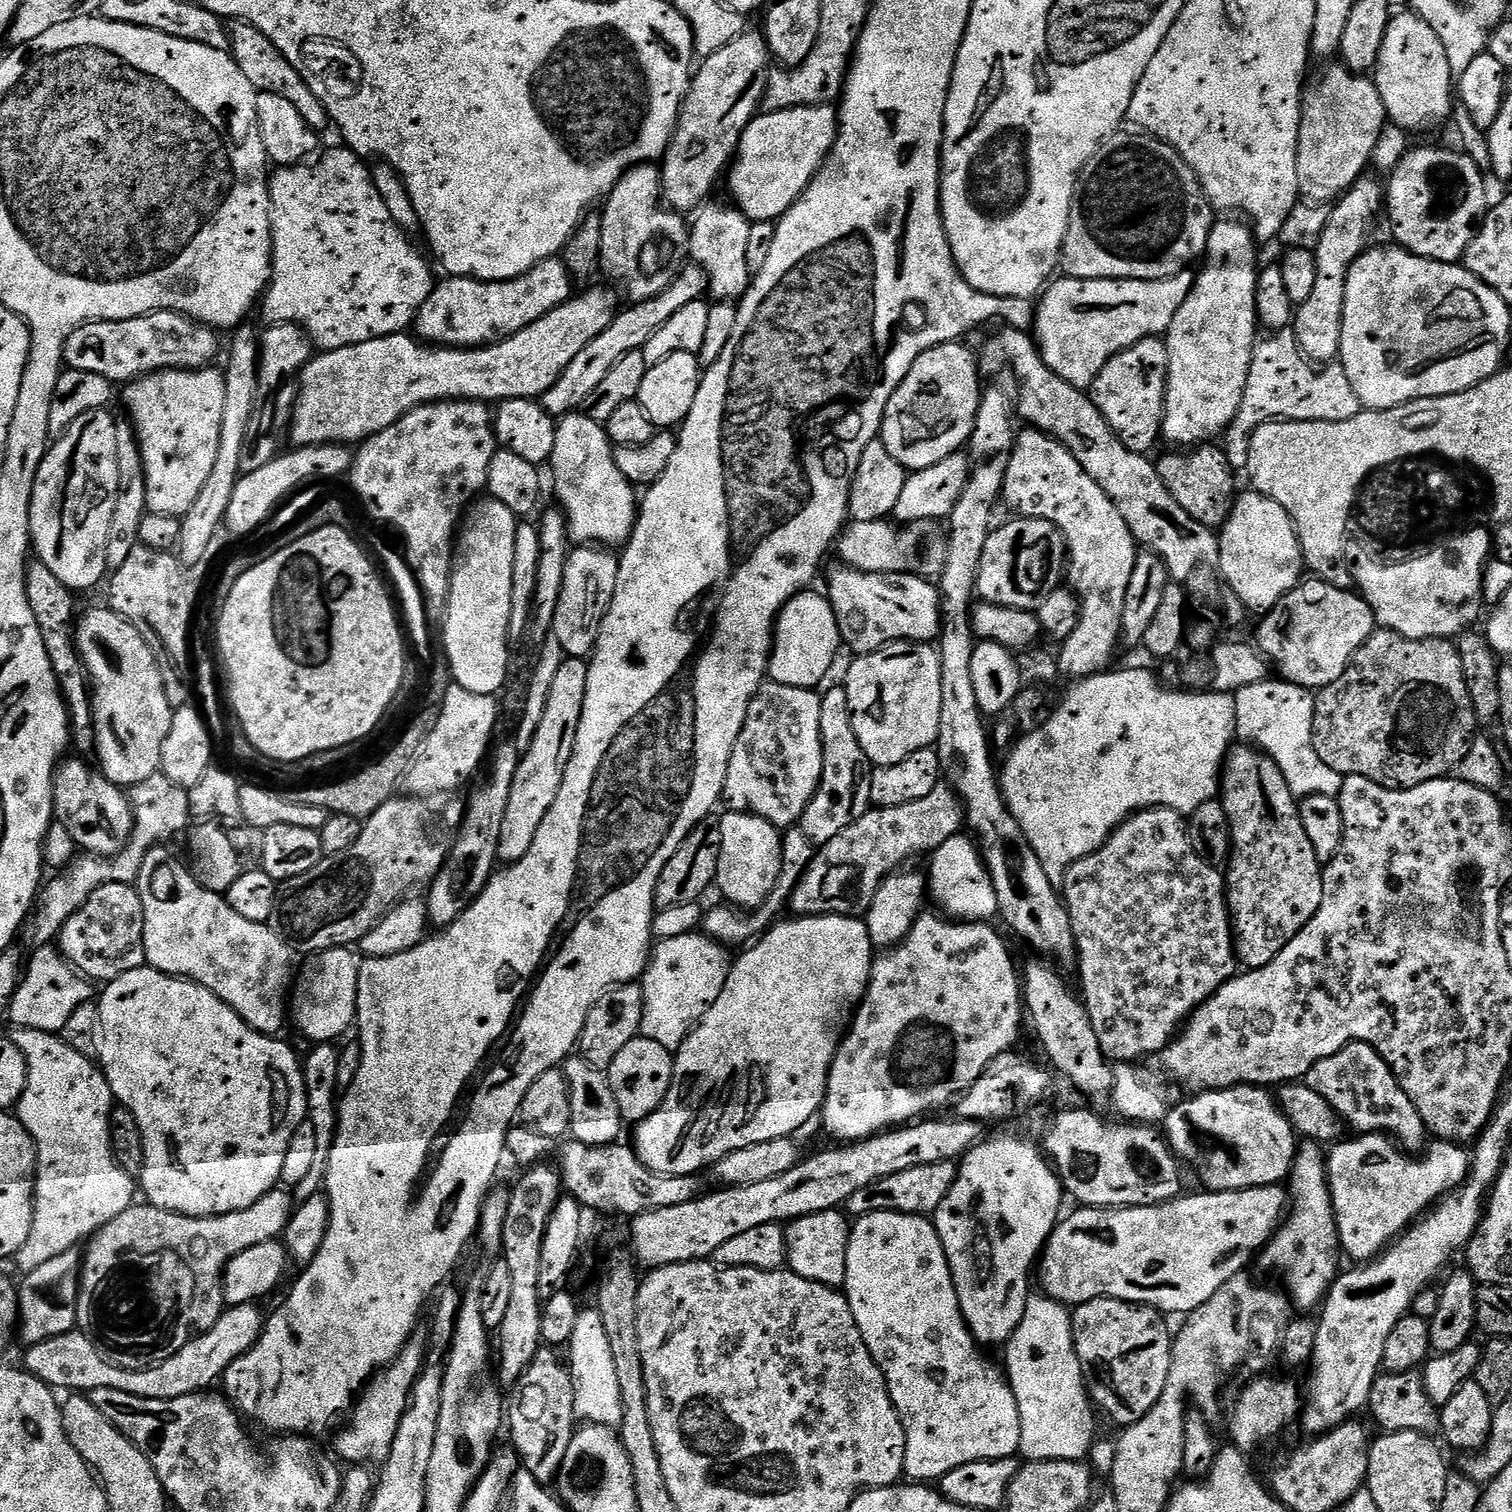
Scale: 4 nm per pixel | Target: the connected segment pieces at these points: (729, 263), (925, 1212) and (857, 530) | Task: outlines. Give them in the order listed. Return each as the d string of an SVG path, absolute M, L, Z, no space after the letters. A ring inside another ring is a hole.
M708 202L691 221L688 251L691 259L702 266L708 276L708 292L716 302L736 302L748 290L750 273L746 266L746 246L752 224L735 207ZM713 296L713 297L712 297Z
M951 1160L934 1162L934 1166L913 1166L911 1170L901 1170L898 1174L890 1174L890 1178L882 1178L878 1182L870 1182L870 1186L862 1186L849 1197L846 1212L849 1217L859 1218L875 1212L901 1212L911 1216L931 1217L942 1206L942 1198L950 1194L950 1186L956 1181L957 1165Z
M887 519L875 520L874 522L858 522L857 520L852 520L841 531L834 545L835 551L837 553L840 551L840 556L844 559L841 561L847 567L857 568L863 572L921 572L928 578L939 577L940 572L944 568L945 541L941 537L939 540L938 537L932 536L924 544L925 552L920 552L920 543L931 534L933 525L928 522L909 524L907 526L897 526L895 523L892 523L893 525L888 523L892 522L889 522Z

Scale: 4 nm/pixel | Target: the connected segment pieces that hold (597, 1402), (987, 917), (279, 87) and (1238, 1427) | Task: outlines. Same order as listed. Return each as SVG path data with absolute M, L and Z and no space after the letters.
M595 1310L581 1311L578 1326L574 1326L570 1371L574 1382L574 1410L581 1421L589 1424L605 1424L615 1429L622 1422L622 1390L618 1373L614 1370L614 1357L610 1354L610 1341L602 1326L602 1318Z
M971 835L946 838L946 842L942 842L942 846L931 853L930 860L932 865L926 868L930 900L937 904L935 907L945 917L956 922L992 922L999 917L998 894L994 894L994 882L984 865L977 841Z
M244 20L229 23L227 30L230 55L242 70L242 74L246 74L246 78L250 78L257 93L269 92L286 98L312 129L321 130L326 126L329 127L328 112L322 106L322 102L317 100L315 94L310 90L310 86L306 86L306 82L296 73L294 66L290 66L290 62L286 62L286 58L280 53L278 46L274 46L274 42L270 42L270 38L266 38L266 34L262 34L262 30L250 26Z
M1264 1374L1241 1390L1232 1404L1232 1413L1228 1416L1228 1436L1233 1445L1245 1454L1252 1454L1255 1448L1263 1446L1267 1440L1284 1432L1292 1423L1297 1423L1302 1412L1302 1388L1292 1380L1271 1380Z

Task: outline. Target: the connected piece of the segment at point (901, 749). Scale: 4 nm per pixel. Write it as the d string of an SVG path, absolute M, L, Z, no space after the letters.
M899 640L896 644L886 644L877 652L871 652L865 656L856 656L853 664L848 668L848 677L842 680L842 687L850 698L850 714L852 715L852 725L854 734L858 734L858 742L862 742L862 750L866 750L866 758L875 767L894 766L902 762L902 758L910 758L914 750L933 747L938 738L938 726L942 722L942 662L939 651L931 643L917 642L914 640Z

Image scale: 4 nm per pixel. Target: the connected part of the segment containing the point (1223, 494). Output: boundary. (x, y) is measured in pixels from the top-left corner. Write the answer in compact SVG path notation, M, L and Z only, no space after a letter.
M1209 442L1187 450L1168 450L1172 452L1155 461L1158 478L1162 478L1162 483L1166 490L1170 490L1174 502L1178 502L1178 506L1182 506L1182 510L1186 510L1194 522L1213 530L1224 527L1238 495L1237 473L1230 466L1227 451L1223 447L1215 448L1216 446Z

